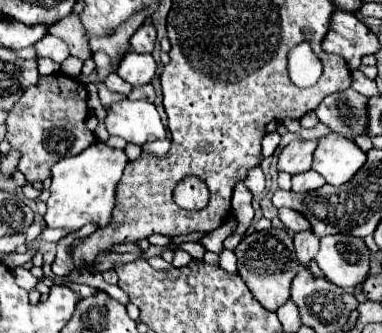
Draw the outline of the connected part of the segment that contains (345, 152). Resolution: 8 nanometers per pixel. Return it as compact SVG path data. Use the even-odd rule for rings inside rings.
M331 133L319 139L319 147L313 155L313 169L325 177L329 185L345 185L365 163L365 153L339 133Z

